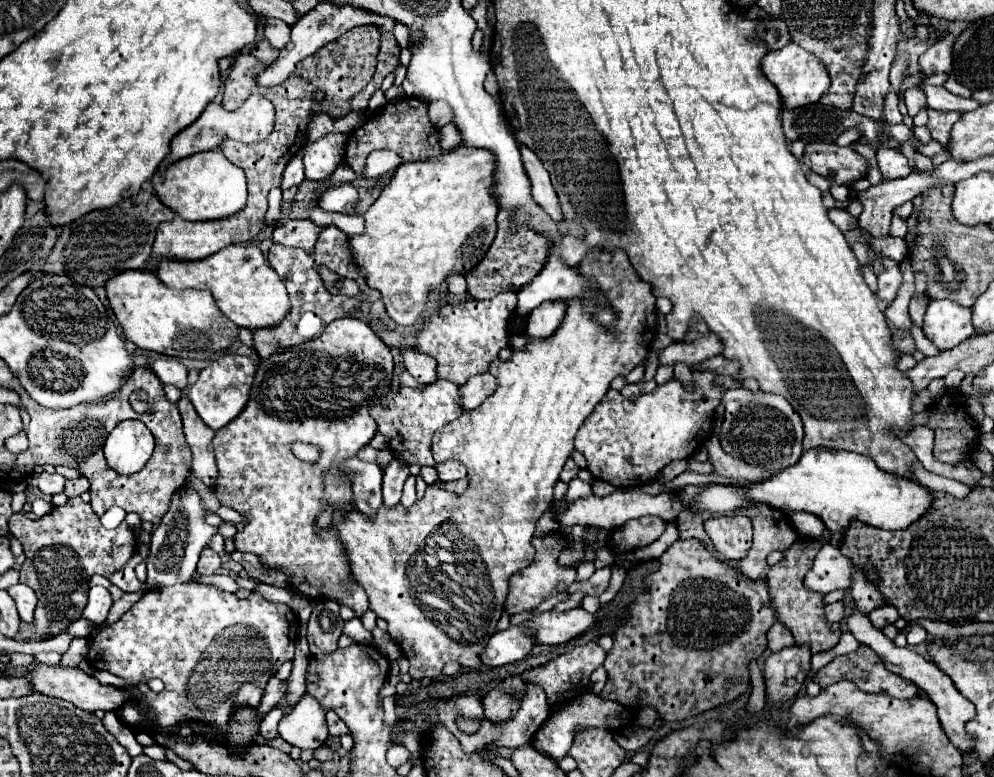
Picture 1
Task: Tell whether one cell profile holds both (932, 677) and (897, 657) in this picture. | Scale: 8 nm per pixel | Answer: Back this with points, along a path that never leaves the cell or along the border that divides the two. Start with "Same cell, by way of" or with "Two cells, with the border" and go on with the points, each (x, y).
Same cell, by way of (914, 668)

